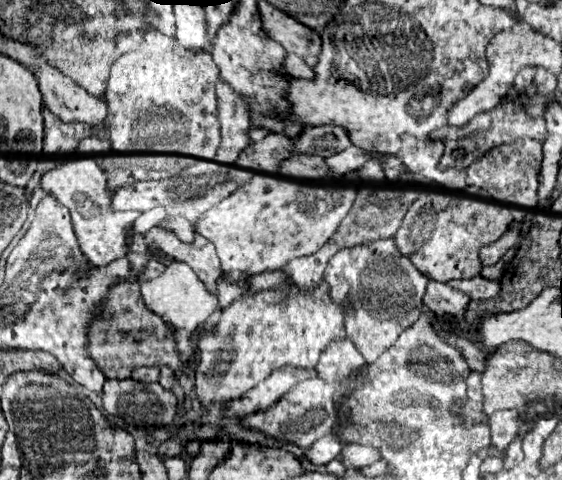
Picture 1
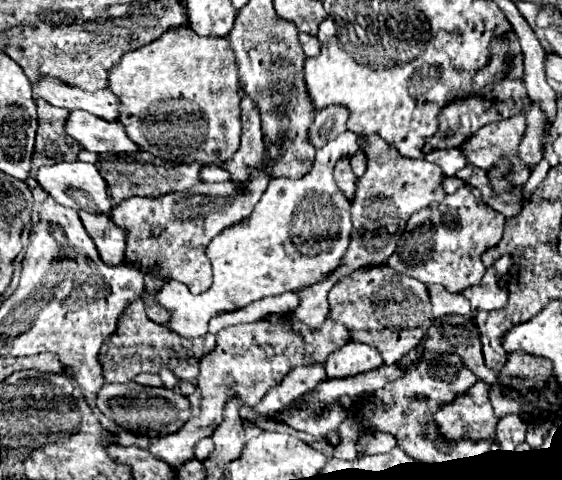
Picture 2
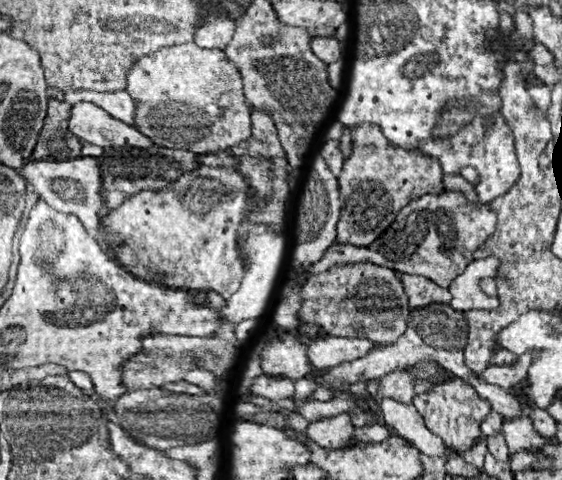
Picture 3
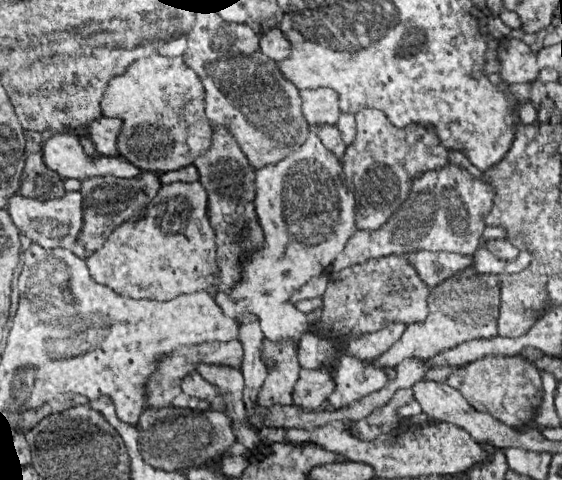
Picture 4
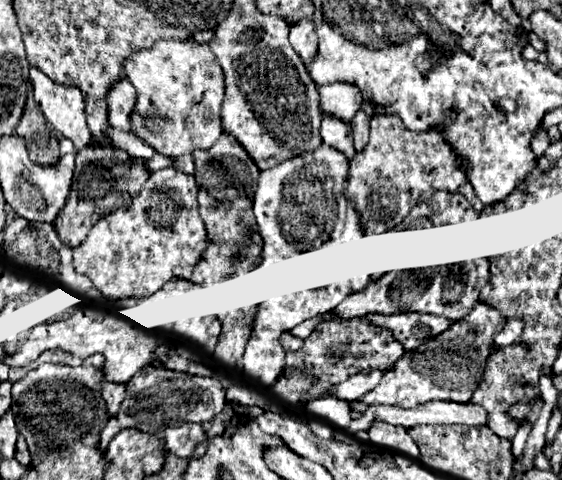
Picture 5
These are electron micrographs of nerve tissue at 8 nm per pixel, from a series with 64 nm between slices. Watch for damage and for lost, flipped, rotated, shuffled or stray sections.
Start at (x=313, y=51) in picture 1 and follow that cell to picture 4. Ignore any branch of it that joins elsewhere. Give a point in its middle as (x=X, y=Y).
(x=262, y=12)

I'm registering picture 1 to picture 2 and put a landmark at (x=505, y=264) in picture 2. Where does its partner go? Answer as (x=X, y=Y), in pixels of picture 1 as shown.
(x=502, y=258)

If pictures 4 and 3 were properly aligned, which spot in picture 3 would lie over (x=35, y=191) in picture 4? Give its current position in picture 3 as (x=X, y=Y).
(x=47, y=147)

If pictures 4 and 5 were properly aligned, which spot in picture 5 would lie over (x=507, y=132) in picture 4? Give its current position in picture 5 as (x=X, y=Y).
(x=516, y=166)

